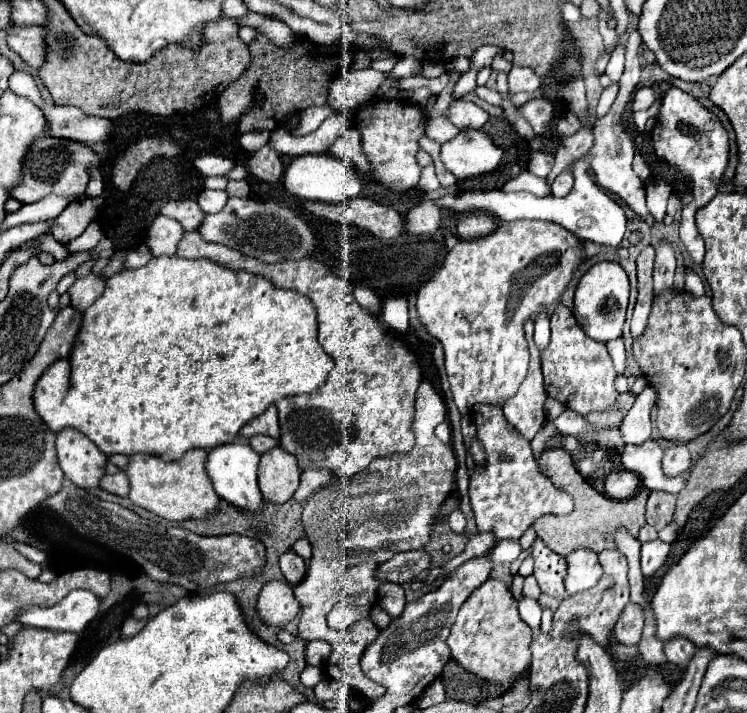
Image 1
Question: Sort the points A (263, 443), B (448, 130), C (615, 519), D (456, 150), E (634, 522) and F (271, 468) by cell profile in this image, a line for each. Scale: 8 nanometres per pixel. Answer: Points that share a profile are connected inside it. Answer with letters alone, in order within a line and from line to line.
A
B
C E
D
F

